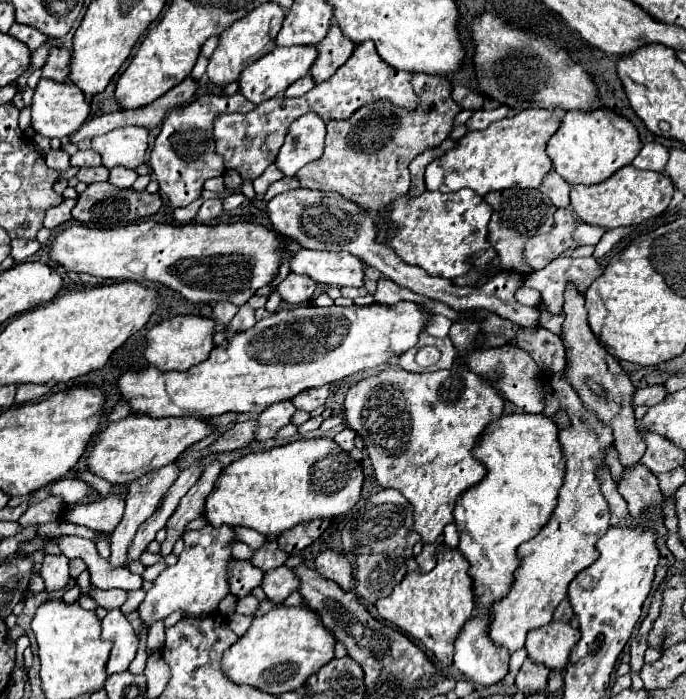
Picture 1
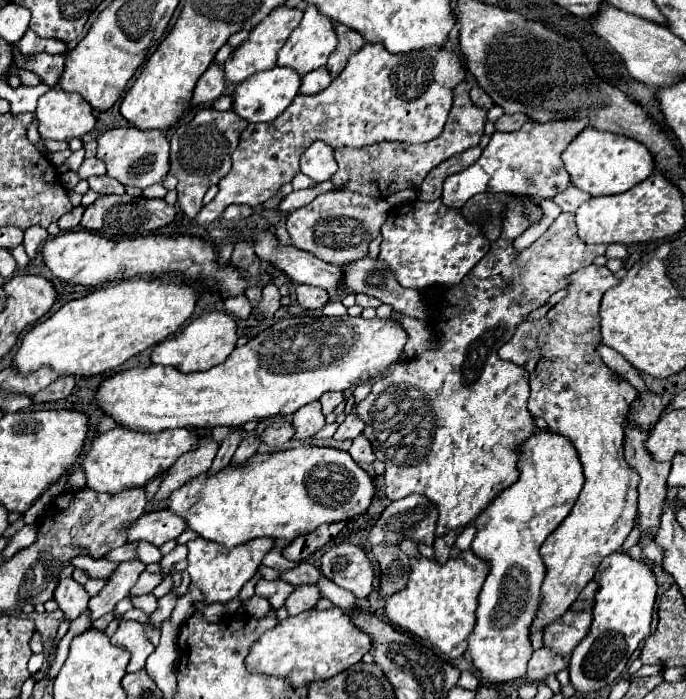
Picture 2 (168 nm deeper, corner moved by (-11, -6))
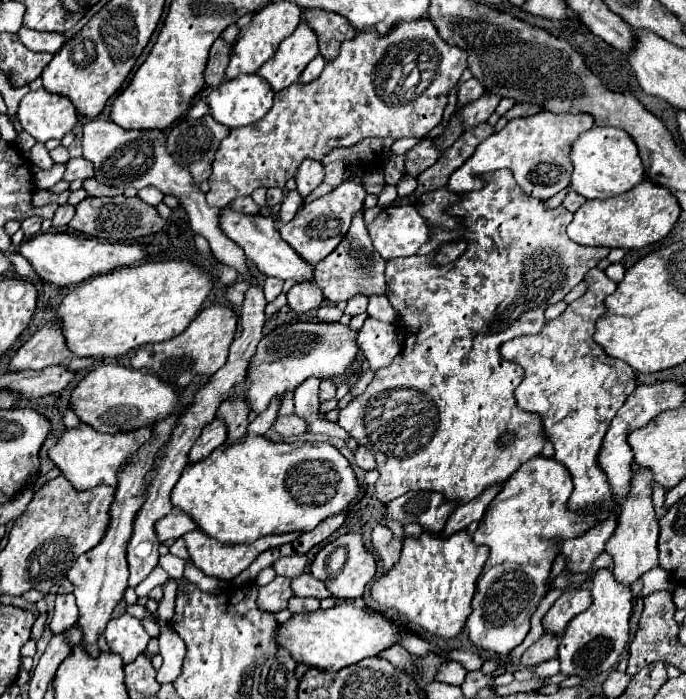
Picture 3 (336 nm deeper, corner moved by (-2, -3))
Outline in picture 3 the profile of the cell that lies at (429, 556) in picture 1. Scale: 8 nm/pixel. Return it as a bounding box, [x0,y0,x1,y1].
[439,485,501,537]

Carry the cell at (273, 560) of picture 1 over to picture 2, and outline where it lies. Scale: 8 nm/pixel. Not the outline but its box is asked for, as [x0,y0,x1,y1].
[282,562,322,586]

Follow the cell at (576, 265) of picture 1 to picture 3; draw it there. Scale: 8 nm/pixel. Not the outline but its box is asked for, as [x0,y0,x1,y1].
[499,267,635,573]

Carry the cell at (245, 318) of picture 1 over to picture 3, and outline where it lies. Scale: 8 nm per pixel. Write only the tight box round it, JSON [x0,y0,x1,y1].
[263,277,283,303]

